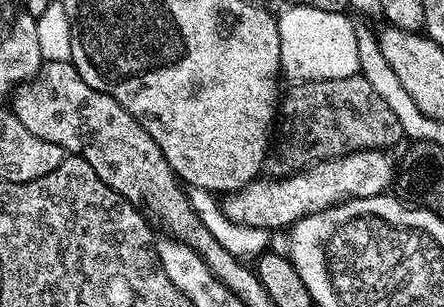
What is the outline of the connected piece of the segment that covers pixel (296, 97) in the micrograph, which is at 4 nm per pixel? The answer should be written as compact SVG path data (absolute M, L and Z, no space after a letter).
M356 75L354 77L346 77L345 79L321 79L320 81L301 81L290 86L291 90L284 92L281 97L281 104L277 109L277 128L273 133L273 140L267 150L267 157L263 160L262 172L268 178L287 177L291 173L297 173L307 168L308 165L314 165L316 161L328 161L334 157L344 157L346 153L356 153L357 151L365 151L366 149L390 150L390 145L395 145L398 141L404 140L403 128L400 120L393 115L393 110L382 99L382 92L375 90L375 85L369 78L364 75Z

